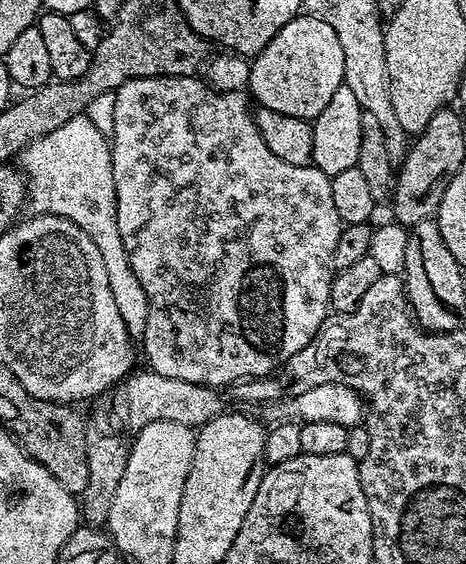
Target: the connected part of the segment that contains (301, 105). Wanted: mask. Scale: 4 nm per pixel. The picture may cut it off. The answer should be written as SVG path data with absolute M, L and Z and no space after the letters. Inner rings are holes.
M311 16L291 18L280 31L273 36L264 51L251 59L248 86L250 94L259 105L274 112L285 113L286 116L315 120L330 104L330 96L344 81L344 61L342 60L342 44L338 44L338 36L334 36L334 28L322 20Z

